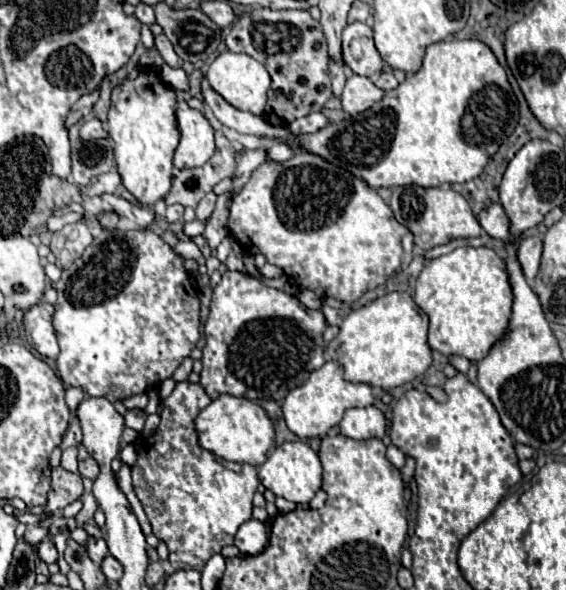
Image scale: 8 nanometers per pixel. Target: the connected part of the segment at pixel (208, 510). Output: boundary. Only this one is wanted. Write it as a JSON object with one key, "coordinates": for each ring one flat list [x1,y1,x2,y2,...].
{"coordinates":[[179,382,173,390,173,394,163,400,163,412,161,424,157,430,145,438,143,446,139,448,139,458,135,466,131,468,133,476,133,488,137,498,143,504,143,510,153,526,153,534,163,540,169,548,169,562,173,564,175,570,201,570,205,562,221,552,223,546,233,544,233,538,243,522,251,518,253,510,253,494,259,486,257,470,251,464,237,464,237,462,227,462,207,450,203,450,197,444,197,432,193,426,193,418,211,402,211,398,205,394,205,390,199,384,191,382]]}

